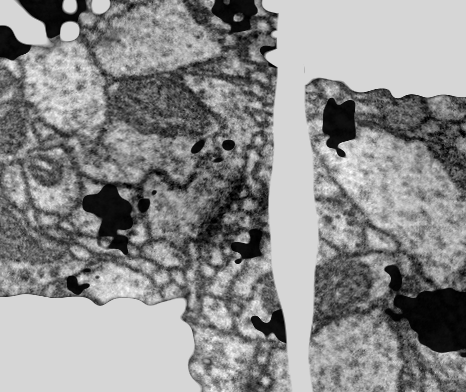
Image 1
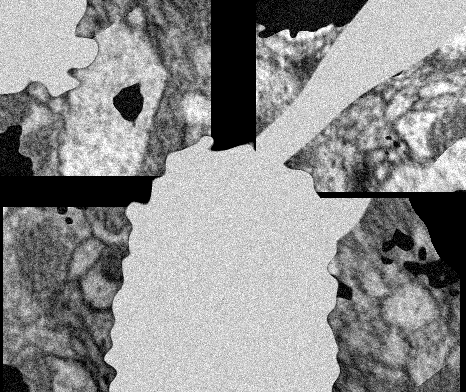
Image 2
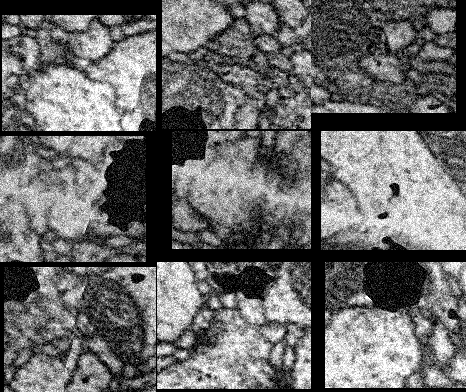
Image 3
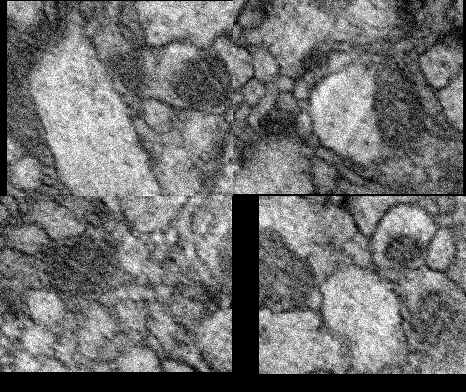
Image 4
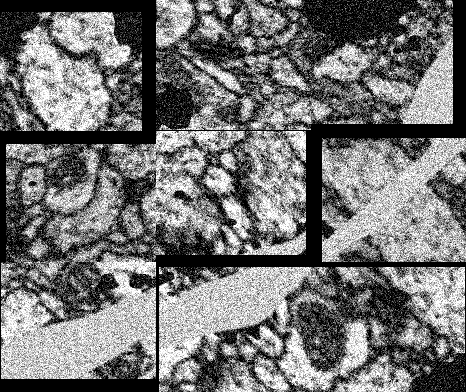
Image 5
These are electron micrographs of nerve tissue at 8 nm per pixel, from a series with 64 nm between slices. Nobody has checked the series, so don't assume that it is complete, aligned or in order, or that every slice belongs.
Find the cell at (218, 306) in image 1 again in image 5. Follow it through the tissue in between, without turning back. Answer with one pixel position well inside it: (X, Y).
(266, 373)

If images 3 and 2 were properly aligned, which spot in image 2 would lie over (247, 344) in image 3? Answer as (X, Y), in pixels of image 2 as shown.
(363, 129)

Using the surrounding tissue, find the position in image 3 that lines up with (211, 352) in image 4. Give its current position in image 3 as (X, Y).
(197, 1)

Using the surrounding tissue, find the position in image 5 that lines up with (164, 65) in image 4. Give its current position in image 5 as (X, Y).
(365, 337)

